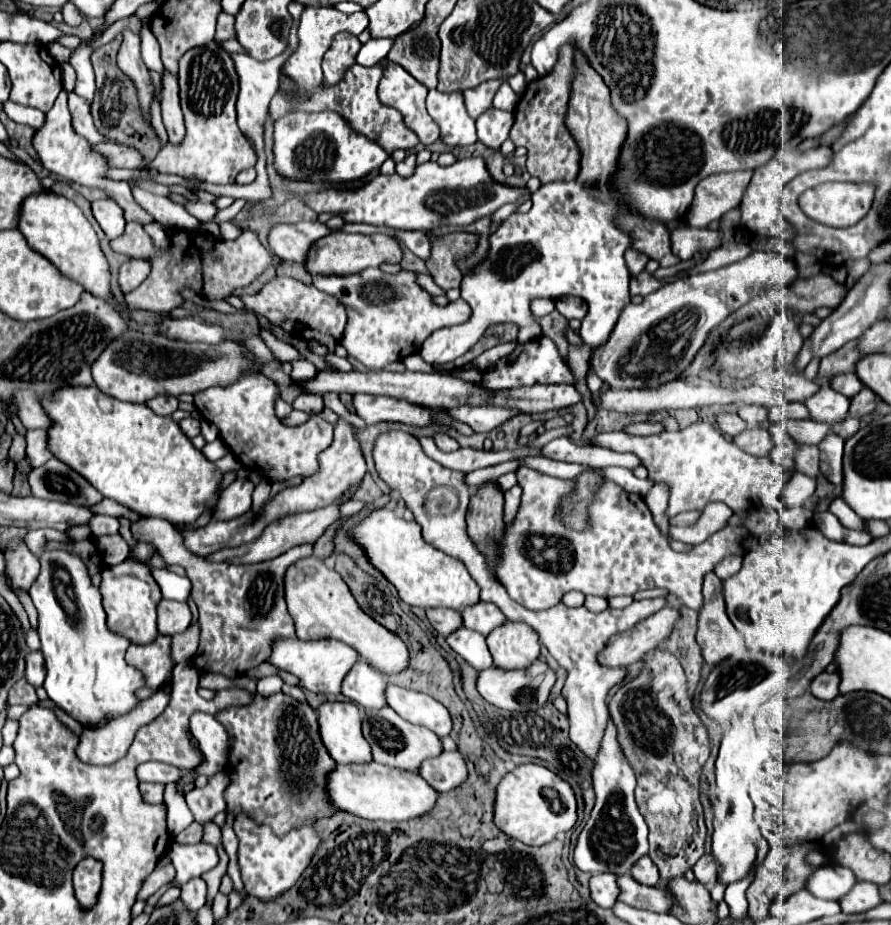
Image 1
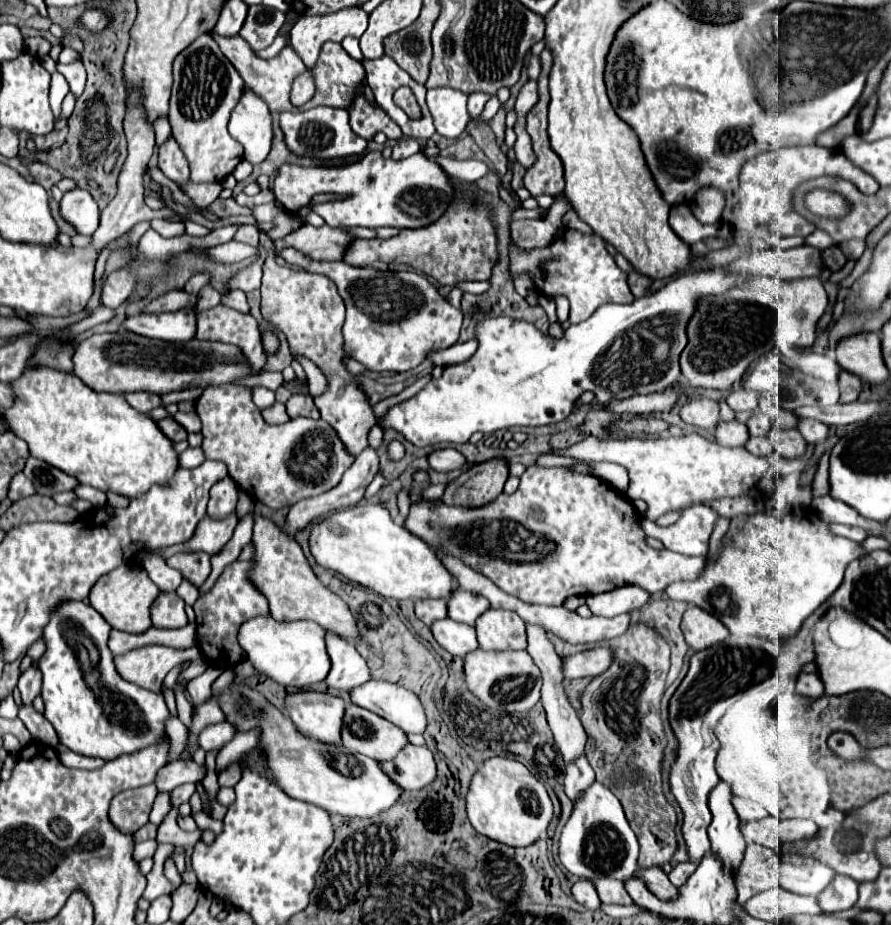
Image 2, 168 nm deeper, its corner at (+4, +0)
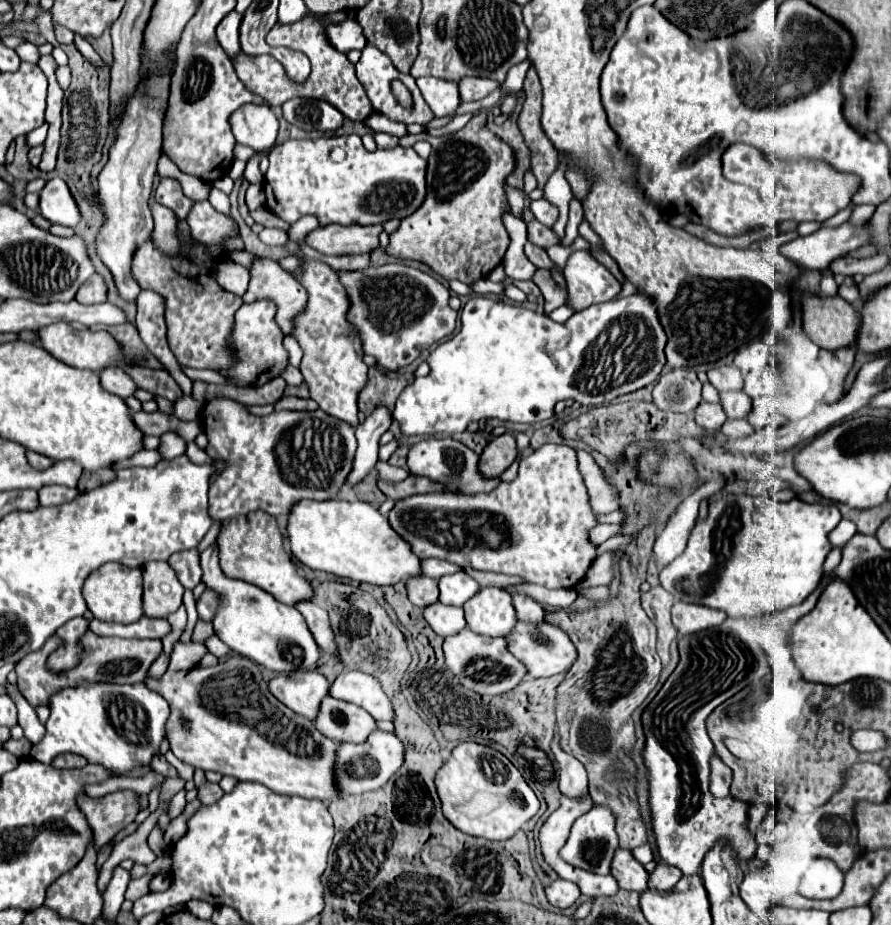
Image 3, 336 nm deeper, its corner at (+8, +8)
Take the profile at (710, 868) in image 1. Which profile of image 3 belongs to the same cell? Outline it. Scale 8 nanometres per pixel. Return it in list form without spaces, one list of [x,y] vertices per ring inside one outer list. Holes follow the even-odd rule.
[[[657,863],[657,867],[651,871],[649,877],[649,889],[669,891],[675,887],[679,879],[681,879],[681,871],[677,871],[677,867],[669,867],[667,863]]]

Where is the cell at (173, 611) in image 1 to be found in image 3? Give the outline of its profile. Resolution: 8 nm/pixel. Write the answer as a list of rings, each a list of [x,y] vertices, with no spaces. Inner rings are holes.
[[[149,561],[143,567],[143,611],[149,617],[167,617],[181,607],[183,585],[165,561]]]

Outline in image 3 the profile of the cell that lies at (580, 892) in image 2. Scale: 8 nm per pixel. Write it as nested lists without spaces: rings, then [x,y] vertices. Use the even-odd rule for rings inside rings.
[[[555,879],[549,887],[547,887],[547,899],[551,905],[555,907],[571,907],[577,899],[579,899],[581,891],[575,883],[569,883],[565,879]]]

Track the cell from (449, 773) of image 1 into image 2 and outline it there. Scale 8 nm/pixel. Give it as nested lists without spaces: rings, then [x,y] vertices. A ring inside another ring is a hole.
[[[407,745],[391,761],[379,761],[379,767],[401,789],[421,789],[435,779],[435,759],[427,747]]]

